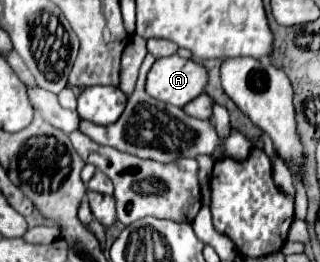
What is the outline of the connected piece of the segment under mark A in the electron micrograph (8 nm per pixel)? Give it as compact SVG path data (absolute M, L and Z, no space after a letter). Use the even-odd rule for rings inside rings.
M179 55L157 59L147 75L147 91L163 103L185 107L207 87L207 67Z

